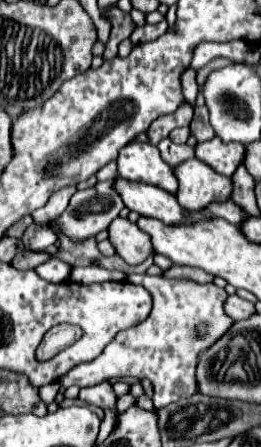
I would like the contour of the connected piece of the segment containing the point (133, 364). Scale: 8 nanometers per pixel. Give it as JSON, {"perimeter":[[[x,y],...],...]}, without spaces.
{"perimeter":[[[128,274],[128,282],[140,284],[154,296],[152,312],[146,320],[138,322],[130,330],[122,330],[106,346],[106,350],[94,360],[82,366],[74,366],[68,374],[60,378],[60,386],[96,386],[110,378],[148,378],[156,390],[156,410],[178,402],[180,398],[190,398],[198,392],[194,378],[194,366],[198,366],[198,354],[208,350],[226,330],[234,324],[224,312],[224,302],[228,298],[226,290],[214,284],[198,284],[188,278],[166,278],[148,274]]]}

